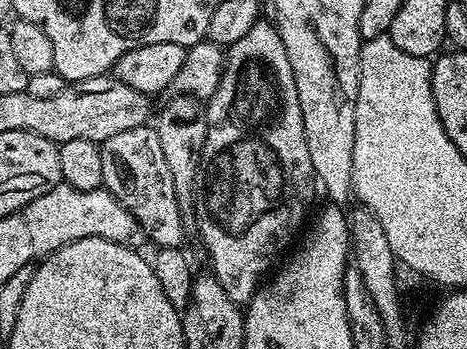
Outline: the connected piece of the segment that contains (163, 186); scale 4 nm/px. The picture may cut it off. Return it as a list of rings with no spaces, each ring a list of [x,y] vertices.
[[[147,124],[144,126],[137,126],[136,128],[128,128],[128,132],[116,132],[116,136],[108,136],[108,140],[104,140],[100,144],[100,164],[104,164],[104,180],[102,181],[103,187],[109,190],[110,195],[115,198],[120,205],[125,208],[128,212],[132,212],[132,216],[138,222],[139,231],[143,235],[147,234],[152,241],[155,242],[155,247],[161,248],[163,246],[176,246],[181,247],[182,236],[184,234],[184,223],[180,216],[180,210],[176,204],[176,192],[172,188],[172,172],[168,172],[168,163],[164,160],[164,152],[160,149],[160,136],[158,135],[157,129],[153,125]]]

